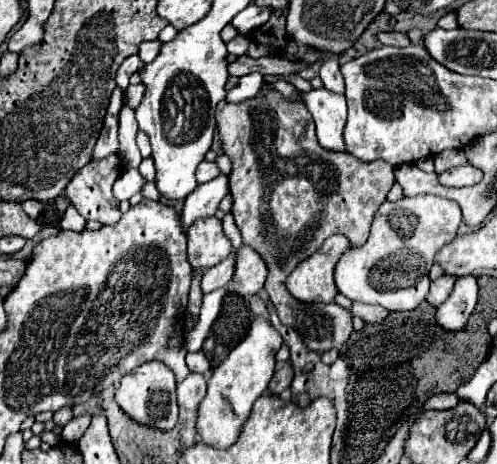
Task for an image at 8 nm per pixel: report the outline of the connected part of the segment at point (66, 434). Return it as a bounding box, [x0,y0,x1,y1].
[62,415,90,443]

